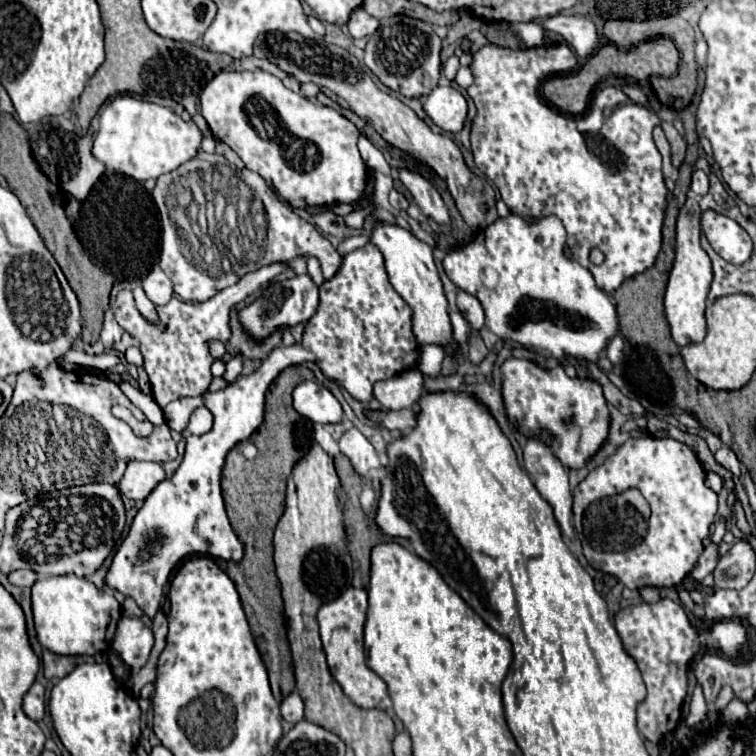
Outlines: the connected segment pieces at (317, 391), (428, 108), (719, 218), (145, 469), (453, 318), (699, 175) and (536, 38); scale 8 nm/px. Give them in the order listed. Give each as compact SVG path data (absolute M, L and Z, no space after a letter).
M304 381L294 389L294 409L314 423L340 423L344 413L336 397L320 383Z
M436 87L424 99L424 111L440 129L448 133L458 133L464 127L468 103L454 87Z
M708 211L706 217L706 237L714 251L730 261L730 263L744 263L752 253L752 239L750 235L730 217Z
M132 461L124 477L118 483L118 489L124 497L134 501L144 501L150 491L164 479L164 469L152 461Z
M452 311L450 313L450 323L452 323L454 339L456 341L466 341L468 339L468 323L466 323L466 319L458 311Z
M696 169L692 173L690 189L696 193L696 195L706 195L708 193L708 175L700 169Z
M512 23L518 37L526 43L526 47L540 47L544 45L544 31L538 23Z

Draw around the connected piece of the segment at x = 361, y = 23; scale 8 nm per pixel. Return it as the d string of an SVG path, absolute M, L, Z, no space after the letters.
M364 2L351 13L347 23L349 33L355 39L361 39L374 34L378 31L378 27L380 27L380 19L372 17L372 15L366 11Z

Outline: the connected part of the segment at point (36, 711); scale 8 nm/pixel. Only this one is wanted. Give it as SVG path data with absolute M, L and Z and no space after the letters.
M36 681L28 693L24 695L24 713L34 719L34 721L40 721L44 717L44 711L46 711L46 699L44 699L44 687Z

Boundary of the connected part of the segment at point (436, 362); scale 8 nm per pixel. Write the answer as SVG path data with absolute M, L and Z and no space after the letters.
M424 345L420 349L420 359L418 359L418 369L424 375L436 375L440 371L444 359L444 347L442 345Z

